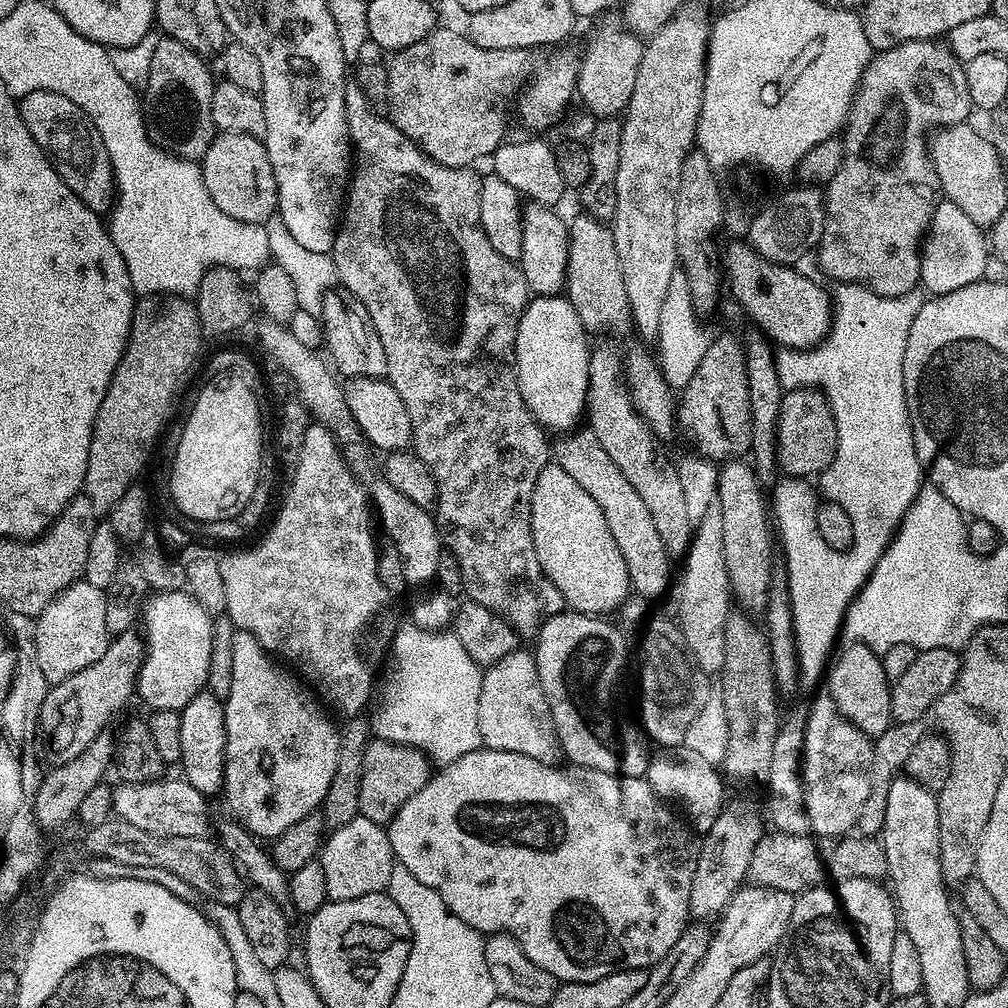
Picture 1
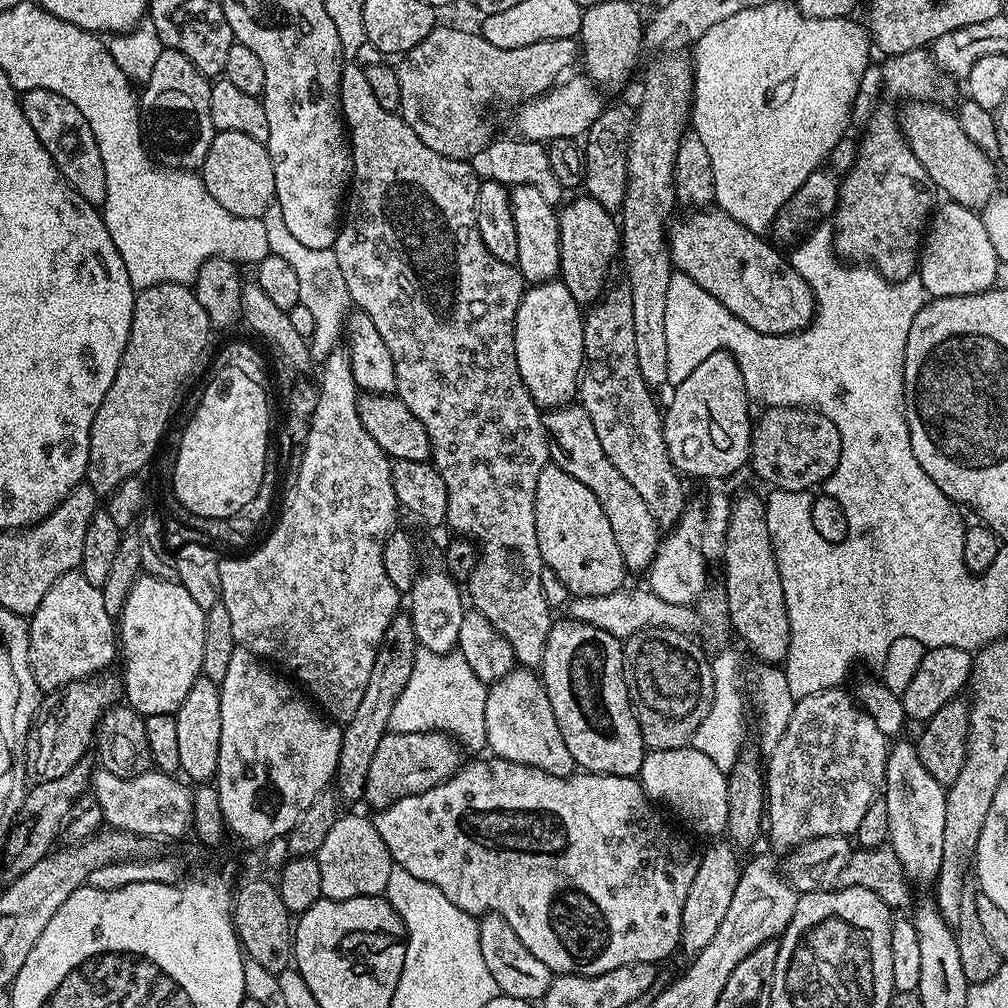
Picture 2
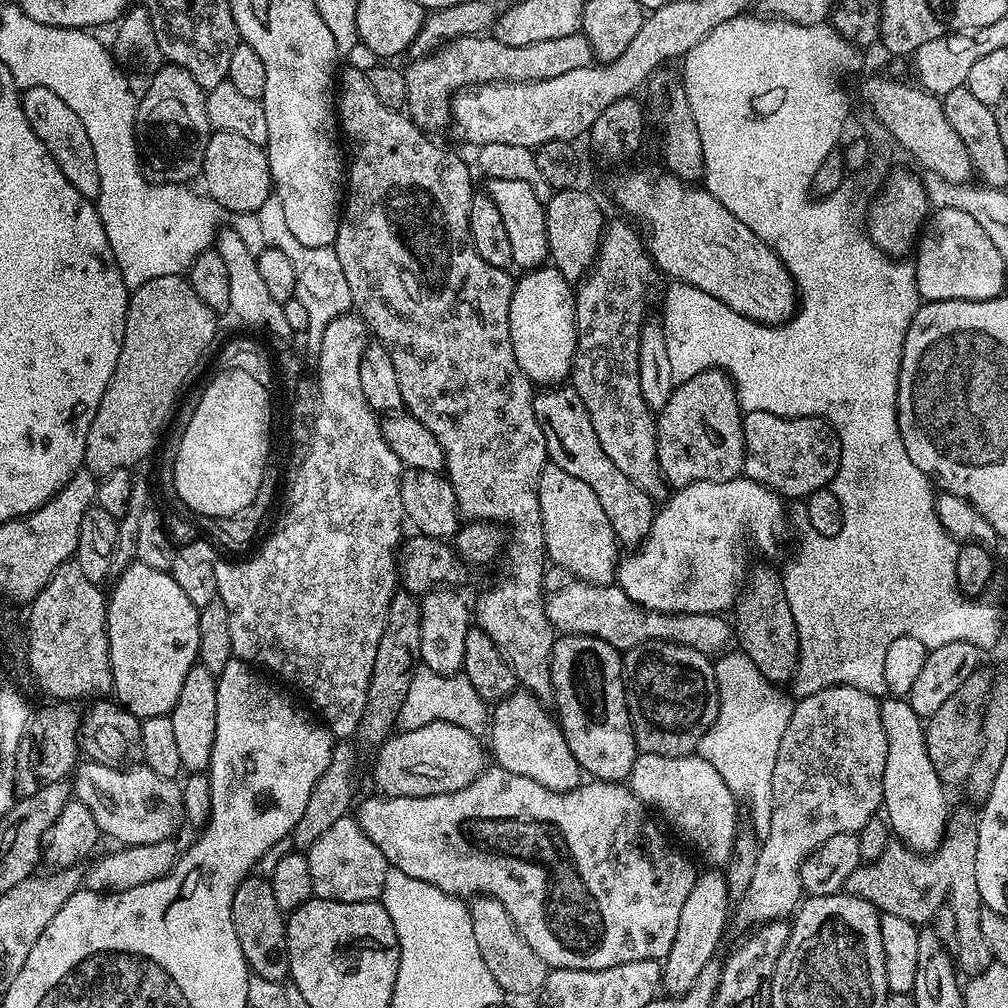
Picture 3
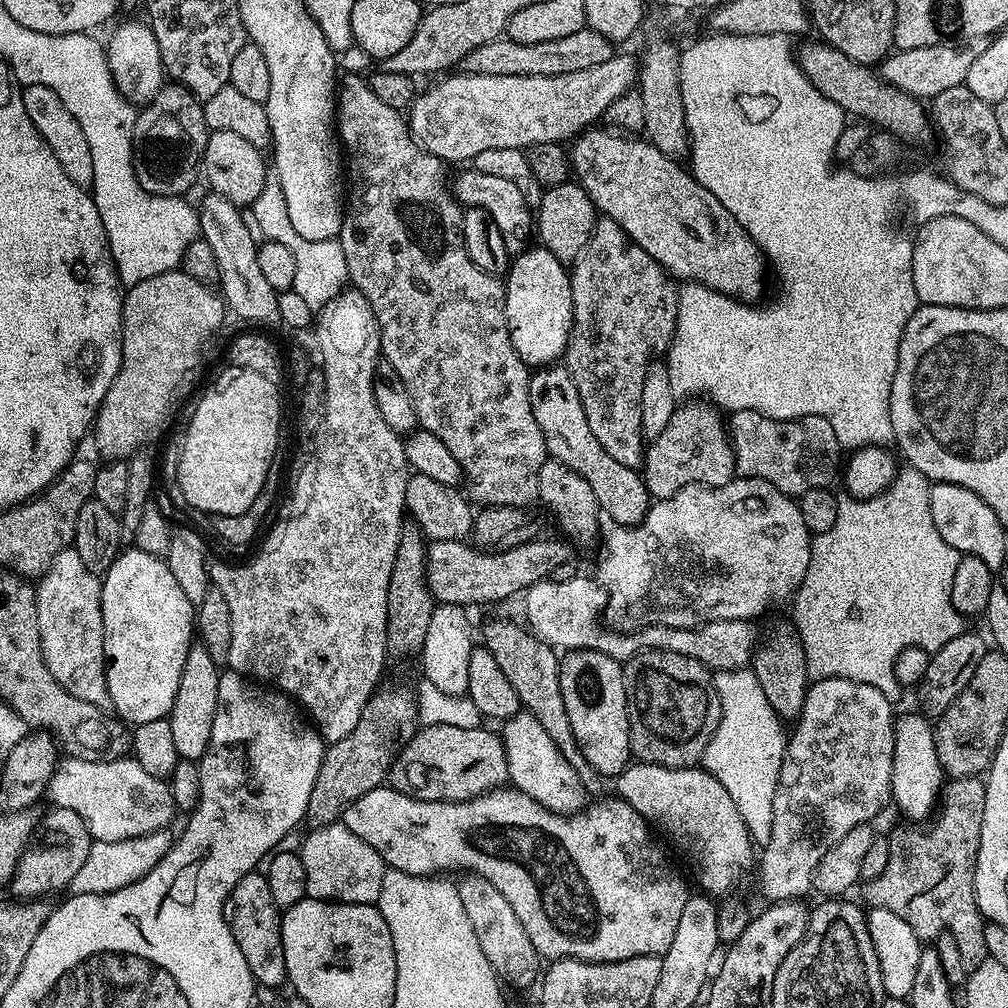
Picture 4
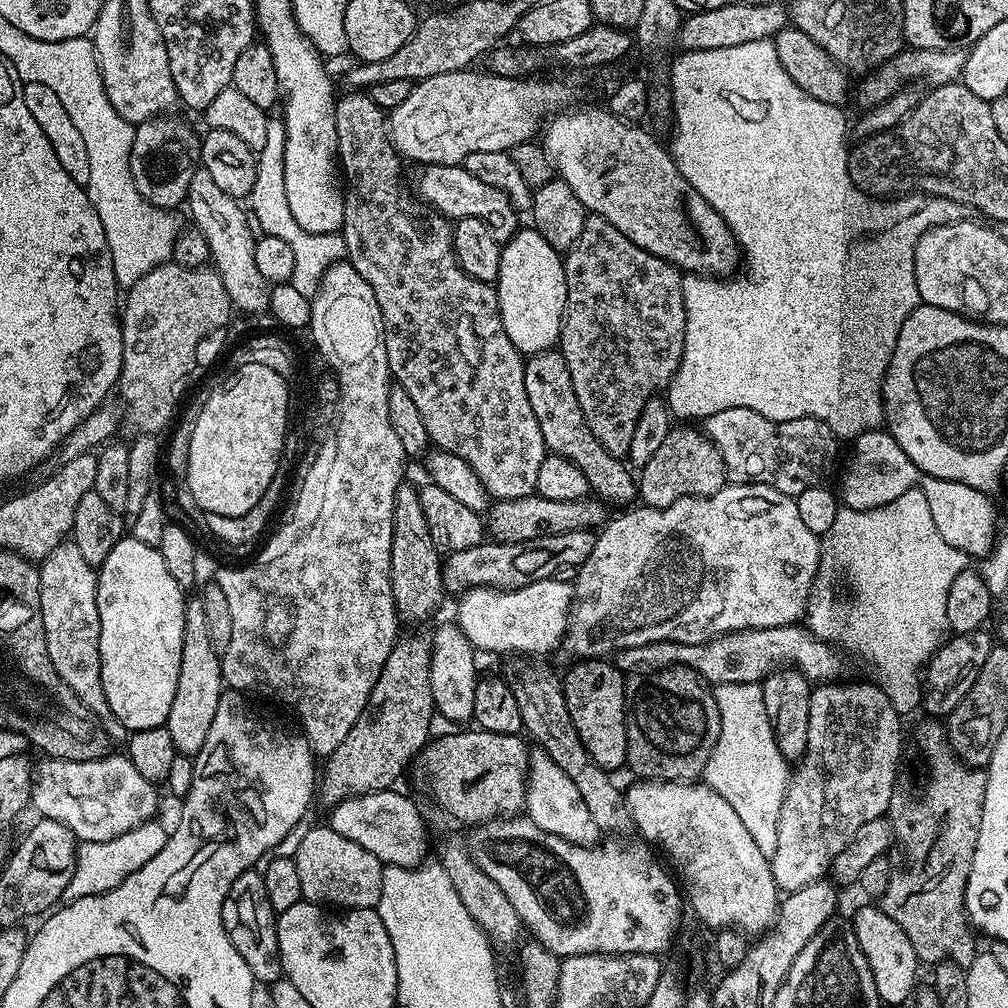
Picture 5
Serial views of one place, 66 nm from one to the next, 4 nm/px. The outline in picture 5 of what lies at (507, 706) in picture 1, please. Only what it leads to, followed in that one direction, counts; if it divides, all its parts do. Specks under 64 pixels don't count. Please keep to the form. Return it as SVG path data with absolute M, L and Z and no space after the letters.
M539 750L528 757L528 793L524 796L524 808L528 819L542 830L572 844L592 846L601 839L602 829L592 820L590 810L586 810L586 802L578 786L574 786L574 778L566 775L566 770L561 770L550 754Z

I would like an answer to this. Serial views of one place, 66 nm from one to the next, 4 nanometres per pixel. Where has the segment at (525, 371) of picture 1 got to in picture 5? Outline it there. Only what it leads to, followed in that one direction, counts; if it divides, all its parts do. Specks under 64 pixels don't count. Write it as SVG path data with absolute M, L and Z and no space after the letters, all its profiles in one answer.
M521 227L503 244L494 287L506 338L514 342L518 351L546 352L559 341L566 306L564 262L561 253L536 228Z

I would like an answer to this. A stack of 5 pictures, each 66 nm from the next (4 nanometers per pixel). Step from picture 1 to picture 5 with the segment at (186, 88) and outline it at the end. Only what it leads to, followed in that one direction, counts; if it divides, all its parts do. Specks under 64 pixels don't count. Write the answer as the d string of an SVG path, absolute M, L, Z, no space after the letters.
M176 114L156 116L135 125L135 130L130 150L130 174L138 194L159 208L179 209L179 204L181 207L187 201L190 178L194 178L200 164L201 137Z

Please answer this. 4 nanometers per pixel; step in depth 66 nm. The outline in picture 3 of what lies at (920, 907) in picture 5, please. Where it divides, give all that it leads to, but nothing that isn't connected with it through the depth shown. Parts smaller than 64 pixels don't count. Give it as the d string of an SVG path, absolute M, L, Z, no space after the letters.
M960 808L948 817L948 826L944 829L944 840L930 853L913 852L901 840L889 839L887 846L877 860L861 863L859 868L846 878L844 892L870 902L881 914L898 914L912 920L912 900L924 900L930 895L936 902L943 901L953 908L958 924L958 938L961 939L959 955L964 958L962 972L971 978L982 974L993 963L990 946L982 938L982 910L984 901L978 890L978 816L975 811Z

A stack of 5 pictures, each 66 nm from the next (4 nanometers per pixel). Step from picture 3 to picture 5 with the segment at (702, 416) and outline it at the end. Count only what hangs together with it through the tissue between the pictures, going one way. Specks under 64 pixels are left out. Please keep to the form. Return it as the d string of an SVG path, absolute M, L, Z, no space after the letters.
M676 426L673 427L670 434L666 434L666 439L663 440L661 448L654 454L654 458L650 458L650 462L646 462L646 466L639 469L638 500L645 508L665 508L670 506L670 502L678 502L678 498L713 496L718 490L724 488L725 483L720 452L710 443L703 431L696 426Z

